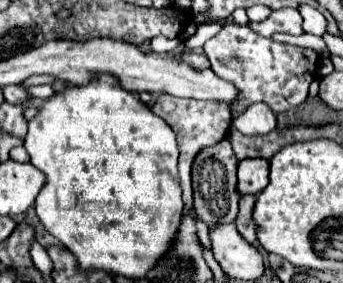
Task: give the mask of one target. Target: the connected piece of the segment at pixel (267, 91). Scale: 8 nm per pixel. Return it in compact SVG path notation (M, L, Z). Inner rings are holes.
M225 24L223 30L203 44L205 56L211 62L211 70L241 90L241 104L249 106L251 102L265 102L275 114L305 102L309 84L317 72L319 56L313 50L277 44L269 38L259 36L249 28L249 24Z

